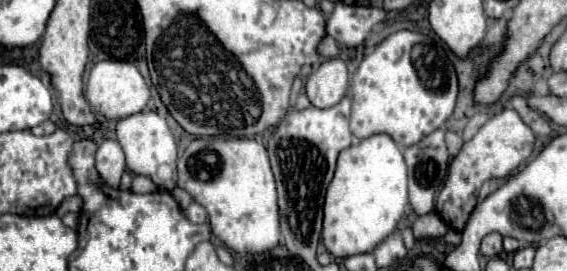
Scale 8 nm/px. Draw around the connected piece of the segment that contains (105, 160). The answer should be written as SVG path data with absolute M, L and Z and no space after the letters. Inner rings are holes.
M105 140L97 148L95 168L107 186L111 186L111 188L119 186L119 180L125 172L125 156L123 156L121 146L115 140Z

